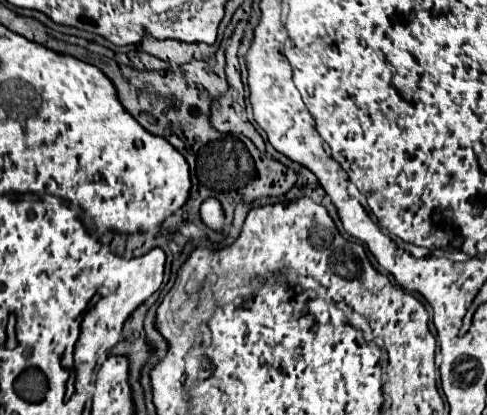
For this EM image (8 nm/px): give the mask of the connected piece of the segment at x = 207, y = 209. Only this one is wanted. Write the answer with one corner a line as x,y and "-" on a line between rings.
207,199
201,205
201,219
213,231
223,229
223,211
221,211
221,205
219,205
217,199

